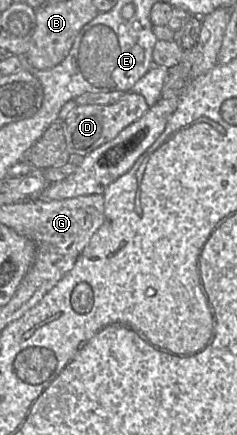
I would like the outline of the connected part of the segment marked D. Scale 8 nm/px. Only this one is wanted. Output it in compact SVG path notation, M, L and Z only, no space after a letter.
M126 92L114 104L77 106L64 120L69 154L86 156L102 144L115 138L125 127L143 116L149 108L144 97L133 92Z

